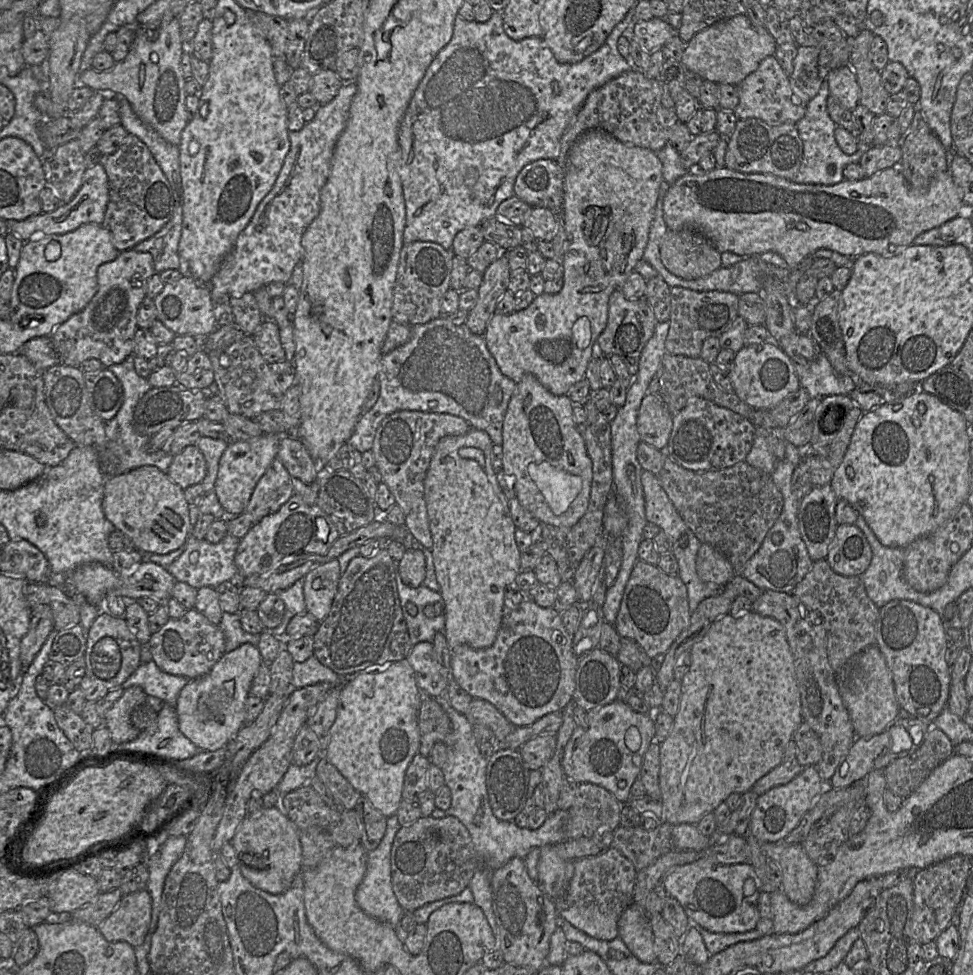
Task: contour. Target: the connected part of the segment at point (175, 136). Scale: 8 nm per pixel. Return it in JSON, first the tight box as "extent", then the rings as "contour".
{"extent":[78,17,188,146],"contour":[[[174,17],[166,26],[158,28],[156,40],[150,41],[145,36],[135,36],[123,61],[102,72],[92,68],[79,72],[78,82],[96,93],[102,93],[105,99],[123,96],[139,118],[166,141],[178,146],[181,133],[188,124],[185,104],[187,94],[181,69],[185,45],[181,39],[178,17]]]}

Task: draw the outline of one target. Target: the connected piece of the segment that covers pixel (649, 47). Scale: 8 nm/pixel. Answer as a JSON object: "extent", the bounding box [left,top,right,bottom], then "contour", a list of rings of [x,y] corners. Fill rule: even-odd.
{"extent":[633,17,677,53],"contour":[[[653,17],[648,21],[636,22],[633,35],[644,51],[652,53],[661,49],[670,38],[677,35],[677,30],[662,18]]]}

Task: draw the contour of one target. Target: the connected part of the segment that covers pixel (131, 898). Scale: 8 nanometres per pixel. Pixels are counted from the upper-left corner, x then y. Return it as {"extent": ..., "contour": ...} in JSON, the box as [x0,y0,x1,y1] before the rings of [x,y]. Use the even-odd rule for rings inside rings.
{"extent":[97,889,152,947],"contour":[[[144,889],[123,896],[112,914],[97,929],[109,942],[124,941],[138,947],[145,940],[151,914],[152,899]]]}

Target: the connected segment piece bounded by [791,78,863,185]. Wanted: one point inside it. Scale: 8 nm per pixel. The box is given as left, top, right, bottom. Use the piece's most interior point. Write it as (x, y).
(823, 161)

